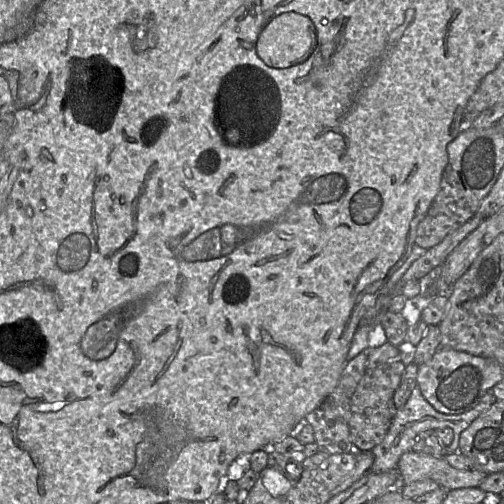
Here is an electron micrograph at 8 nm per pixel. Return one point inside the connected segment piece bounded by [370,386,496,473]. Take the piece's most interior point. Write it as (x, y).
(417, 416)

